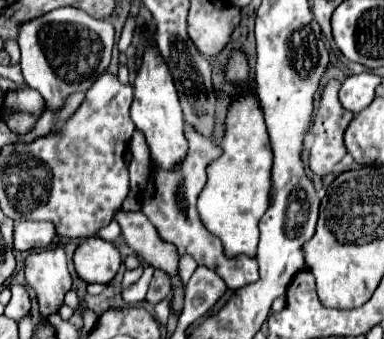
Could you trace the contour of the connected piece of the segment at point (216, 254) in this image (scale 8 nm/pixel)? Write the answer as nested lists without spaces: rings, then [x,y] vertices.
[[[187,125],[185,137],[189,141],[189,153],[187,153],[187,157],[181,163],[177,173],[161,171],[161,169],[151,165],[151,179],[147,183],[147,189],[143,191],[143,209],[141,211],[155,225],[159,237],[165,243],[173,243],[177,247],[177,253],[181,257],[191,255],[199,265],[213,269],[231,289],[241,289],[241,287],[259,279],[257,259],[247,257],[247,255],[227,257],[221,241],[203,227],[201,219],[197,215],[197,209],[195,209],[197,195],[201,193],[205,179],[207,179],[205,169],[213,159],[217,159],[221,155],[221,147],[215,145],[211,139],[199,135],[195,129],[191,129],[191,125]]]

